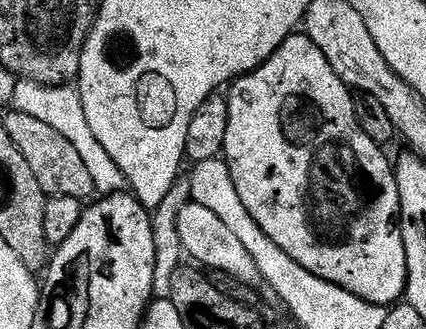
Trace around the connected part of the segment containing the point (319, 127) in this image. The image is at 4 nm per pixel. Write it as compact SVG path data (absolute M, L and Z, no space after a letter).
M304 34L288 36L275 50L275 54L267 62L263 62L253 72L240 76L227 88L227 99L229 102L229 113L227 114L227 138L225 139L225 150L223 159L229 165L231 178L235 182L235 190L239 190L239 198L243 198L243 206L247 206L247 214L255 218L255 222L283 250L283 254L291 254L303 270L311 270L319 278L355 294L372 304L384 304L393 306L404 297L407 286L407 254L403 246L403 234L399 217L401 215L401 203L399 202L399 186L397 185L397 174L391 160L385 157L386 149L380 144L371 142L367 134L363 134L363 126L359 126L359 118L355 118L354 93L349 85L344 84L335 74L331 62L323 58L323 50L311 42L311 38Z

